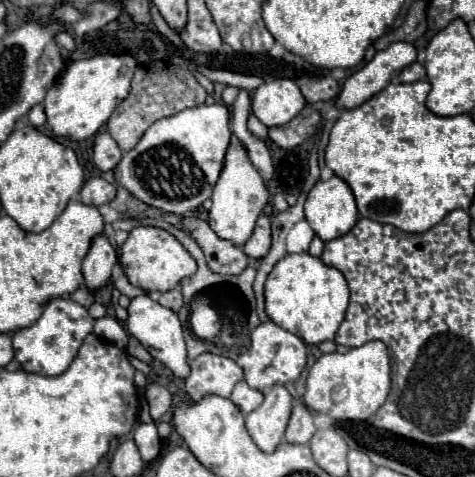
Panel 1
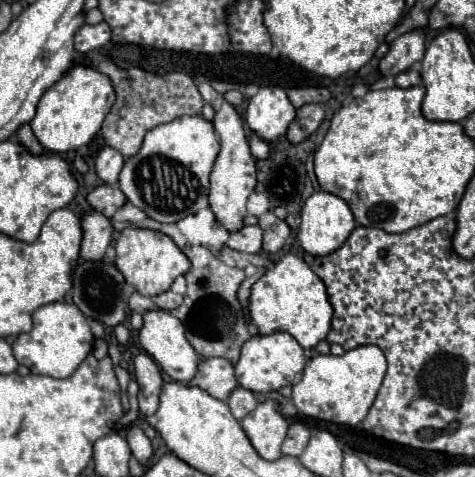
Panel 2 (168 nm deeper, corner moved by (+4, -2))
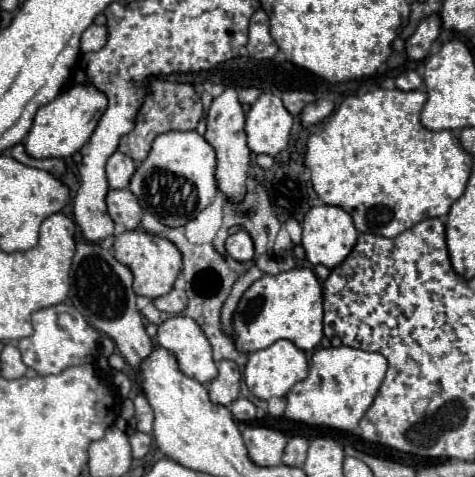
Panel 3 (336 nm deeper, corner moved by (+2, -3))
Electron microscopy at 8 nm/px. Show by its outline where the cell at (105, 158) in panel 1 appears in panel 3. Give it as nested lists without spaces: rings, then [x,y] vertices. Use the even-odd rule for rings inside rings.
[[[116,151],[108,163],[106,163],[106,173],[108,173],[108,183],[112,189],[126,189],[130,183],[130,177],[134,175],[134,161],[126,155]]]

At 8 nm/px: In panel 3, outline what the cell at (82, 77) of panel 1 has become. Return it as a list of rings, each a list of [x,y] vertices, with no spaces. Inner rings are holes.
[[[74,85],[66,93],[60,93],[52,103],[38,109],[34,117],[34,125],[26,135],[26,143],[24,143],[26,153],[30,153],[30,157],[34,159],[74,155],[90,139],[106,107],[108,107],[108,99],[96,87]]]

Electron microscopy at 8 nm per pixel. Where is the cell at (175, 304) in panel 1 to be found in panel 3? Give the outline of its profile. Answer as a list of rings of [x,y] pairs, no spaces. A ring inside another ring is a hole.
[[[172,289],[170,293],[154,299],[154,305],[160,309],[160,311],[166,311],[166,313],[172,313],[172,315],[178,315],[186,309],[186,293],[184,291],[178,291],[178,289]]]

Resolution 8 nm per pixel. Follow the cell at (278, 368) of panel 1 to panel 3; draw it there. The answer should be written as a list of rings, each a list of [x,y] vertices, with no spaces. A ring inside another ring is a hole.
[[[276,341],[274,345],[248,355],[244,379],[254,397],[268,401],[270,397],[284,397],[298,381],[306,379],[306,373],[308,373],[308,359],[304,351],[290,341]]]

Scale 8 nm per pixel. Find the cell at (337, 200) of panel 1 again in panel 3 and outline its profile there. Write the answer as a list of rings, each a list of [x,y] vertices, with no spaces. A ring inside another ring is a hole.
[[[320,205],[320,207],[312,207],[304,217],[302,247],[306,251],[306,259],[312,265],[324,265],[328,269],[338,267],[350,255],[356,239],[358,239],[358,231],[352,223],[352,217],[344,209],[332,205]]]

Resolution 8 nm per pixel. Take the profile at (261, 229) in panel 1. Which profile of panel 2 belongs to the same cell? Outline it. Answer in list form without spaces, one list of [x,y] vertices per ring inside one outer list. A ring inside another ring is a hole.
[[[244,226],[240,232],[230,234],[226,246],[238,252],[260,254],[262,252],[262,232],[258,226]]]

